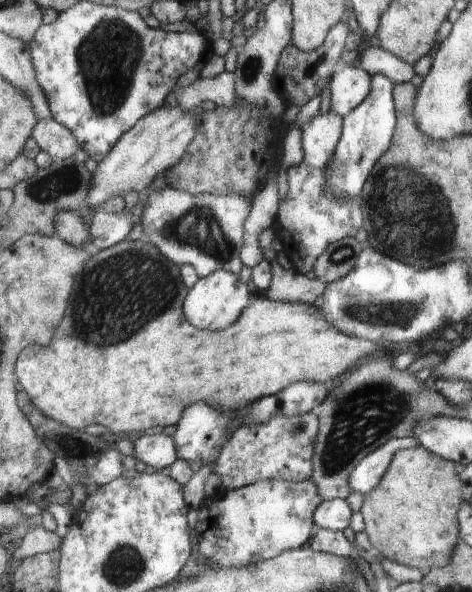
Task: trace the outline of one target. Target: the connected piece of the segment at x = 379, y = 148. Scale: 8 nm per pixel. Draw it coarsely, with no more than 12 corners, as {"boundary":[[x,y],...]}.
{"boundary":[[371,77],[343,118],[327,188],[360,196],[395,137],[395,85]]}

